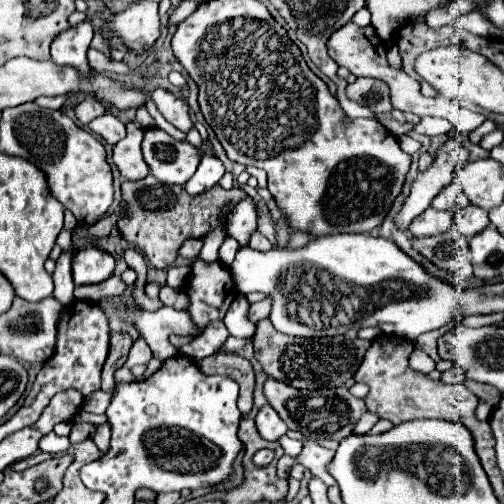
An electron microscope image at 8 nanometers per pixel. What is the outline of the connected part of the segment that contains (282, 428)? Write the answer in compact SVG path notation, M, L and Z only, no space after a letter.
M269 404L259 410L255 422L259 434L269 442L277 442L287 432L287 424L277 416L277 412Z

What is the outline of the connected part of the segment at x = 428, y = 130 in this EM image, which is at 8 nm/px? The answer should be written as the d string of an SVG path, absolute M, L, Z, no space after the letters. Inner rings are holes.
M421 118L421 122L415 126L415 130L419 134L427 134L427 136L437 136L437 134L447 134L453 126L443 120L443 118Z

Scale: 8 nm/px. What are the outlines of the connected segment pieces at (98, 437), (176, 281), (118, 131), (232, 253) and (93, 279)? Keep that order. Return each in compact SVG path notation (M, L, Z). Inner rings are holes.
M106 422L97 426L97 432L93 438L93 441L102 452L106 453L109 449L110 437L111 427L110 424Z
M181 266L181 268L169 268L169 274L167 274L167 286L171 286L171 288L185 286L185 282L187 282L189 274L191 274L191 268L189 268L189 266Z
M109 112L103 114L103 116L99 116L99 118L95 118L95 120L91 120L89 128L91 128L91 132L99 134L111 146L125 138L125 124L117 116L113 116Z
M226 235L225 240L223 241L222 246L220 247L218 251L219 261L223 264L226 264L227 266L230 266L235 259L236 253L239 246L236 246L237 242L234 238L231 238L231 236Z
M87 246L73 254L71 266L73 266L73 282L77 286L97 284L107 280L113 274L115 258L101 248Z

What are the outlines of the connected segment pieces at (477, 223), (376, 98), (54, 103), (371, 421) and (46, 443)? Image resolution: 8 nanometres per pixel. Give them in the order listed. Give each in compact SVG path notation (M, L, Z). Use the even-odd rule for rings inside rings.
M469 204L459 216L455 216L455 224L457 224L459 232L467 240L471 240L475 234L479 234L481 230L485 230L489 226L489 218L483 208Z
M357 78L353 84L347 86L347 96L361 106L367 106L375 114L393 110L389 100L389 86L375 78Z
M65 94L65 96L39 96L35 102L41 106L41 108L51 108L51 110L61 110L61 106L69 100L71 94Z
M365 412L363 418L355 424L353 432L355 432L355 434L367 434L367 432L377 424L377 420L379 420L377 414L373 414L373 412Z
M49 432L39 440L39 450L49 454L63 454L69 448L69 444L71 442L67 436L57 436L55 432Z

